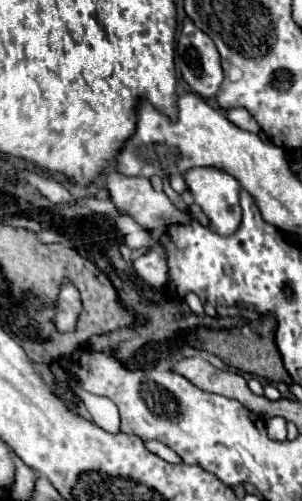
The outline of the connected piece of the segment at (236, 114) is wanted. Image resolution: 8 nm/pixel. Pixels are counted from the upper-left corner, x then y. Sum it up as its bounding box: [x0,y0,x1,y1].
[227,109,261,133]

